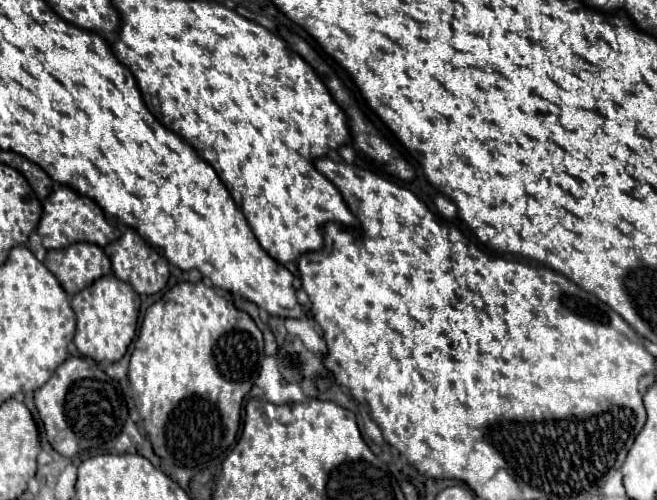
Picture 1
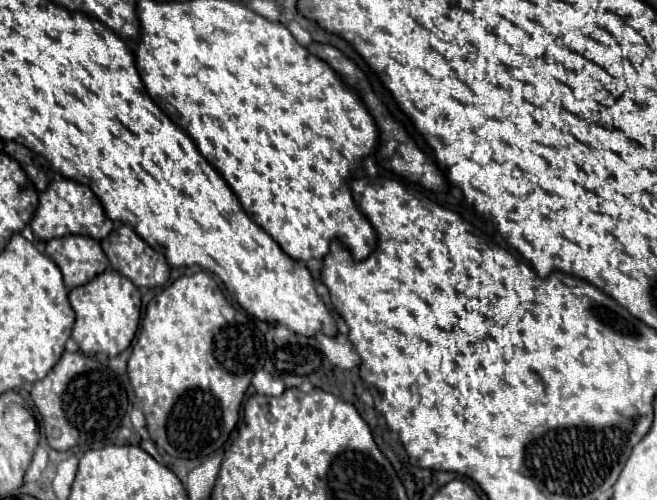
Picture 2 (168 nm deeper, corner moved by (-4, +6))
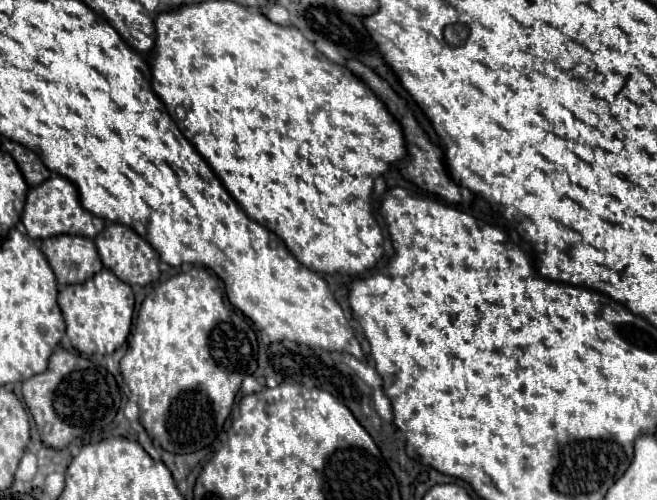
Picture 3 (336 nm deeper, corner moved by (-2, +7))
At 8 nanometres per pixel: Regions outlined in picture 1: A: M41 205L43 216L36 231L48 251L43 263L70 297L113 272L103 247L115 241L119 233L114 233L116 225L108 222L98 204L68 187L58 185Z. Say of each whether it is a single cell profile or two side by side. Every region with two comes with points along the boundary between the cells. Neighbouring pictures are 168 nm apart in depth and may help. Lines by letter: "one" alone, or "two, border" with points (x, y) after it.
A: two, border (102, 248), (91, 242), (78, 241), (62, 248), (54, 248), (48, 251)

